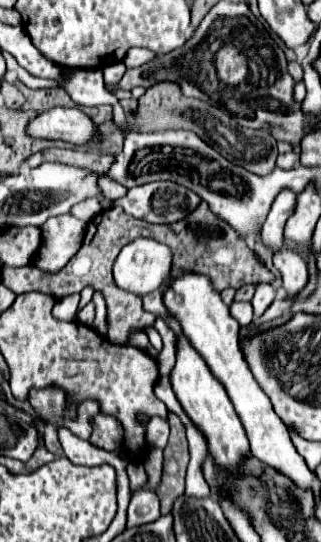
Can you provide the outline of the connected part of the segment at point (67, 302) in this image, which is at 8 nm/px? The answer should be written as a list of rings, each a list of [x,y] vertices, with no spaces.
[[[71,294],[71,296],[65,296],[63,300],[57,300],[55,308],[53,308],[53,316],[59,320],[73,320],[79,300],[81,300],[79,294]]]

